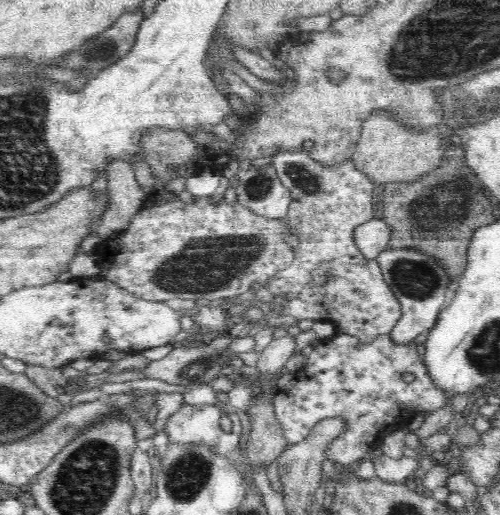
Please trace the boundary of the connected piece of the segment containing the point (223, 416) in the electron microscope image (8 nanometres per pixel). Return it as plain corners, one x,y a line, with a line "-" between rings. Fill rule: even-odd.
222,403
214,404
183,404
183,406
168,418
163,427
169,438
169,442
176,444
207,444
218,454
231,454
239,444
242,434
240,418
234,412
224,412

